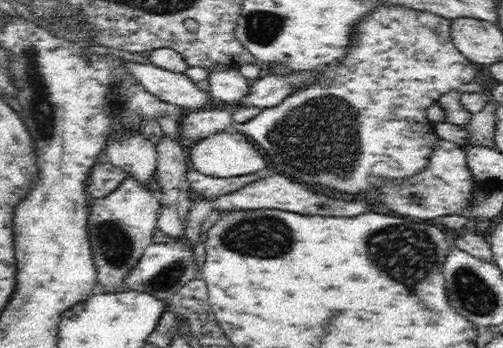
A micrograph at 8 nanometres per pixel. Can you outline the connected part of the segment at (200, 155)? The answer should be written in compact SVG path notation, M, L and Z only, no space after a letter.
M225 129L213 133L204 140L196 141L187 151L189 164L192 165L199 173L213 177L235 177L249 172L256 172L262 169L264 165L263 156L259 147L244 133Z

